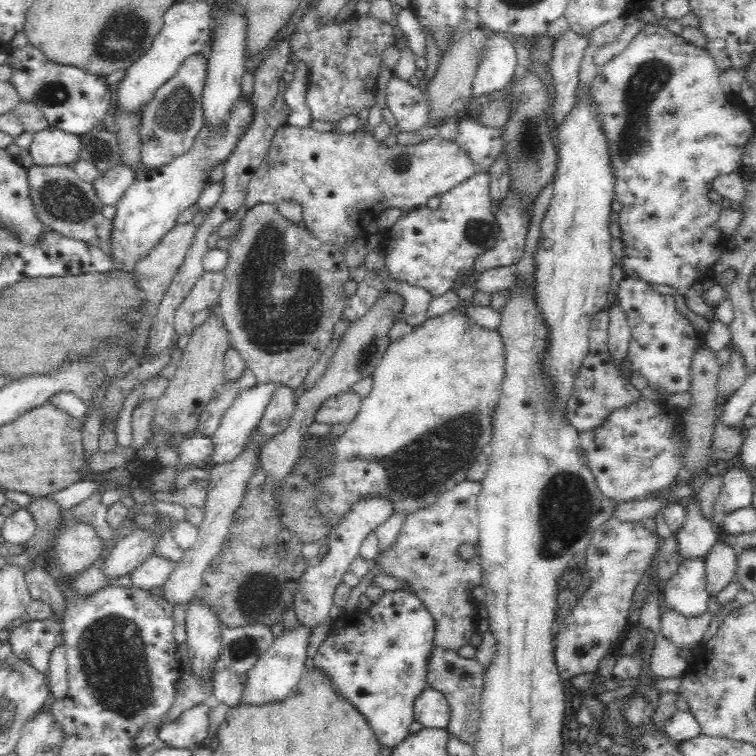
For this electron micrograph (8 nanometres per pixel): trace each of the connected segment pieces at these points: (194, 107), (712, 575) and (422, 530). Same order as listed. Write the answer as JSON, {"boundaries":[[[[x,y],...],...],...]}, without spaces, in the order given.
{"boundaries":[[[[203,54],[190,56],[184,60],[178,72],[156,90],[154,98],[140,112],[139,135],[142,141],[140,156],[143,168],[160,168],[193,147],[196,135],[204,127],[201,94],[206,69],[206,56]]],[[[717,541],[703,559],[705,560],[705,581],[708,592],[712,596],[736,580],[737,554],[729,545]]],[[[467,478],[456,484],[452,490],[440,494],[432,506],[417,510],[414,514],[406,515],[404,522],[402,522],[402,528],[398,532],[398,538],[394,539],[386,548],[380,549],[374,558],[373,565],[378,565],[382,574],[403,582],[405,584],[403,590],[411,592],[422,602],[422,606],[426,607],[435,622],[433,644],[448,650],[458,651],[459,648],[468,644],[472,634],[478,631],[481,620],[477,607],[479,602],[472,596],[472,591],[474,587],[482,584],[482,576],[484,576],[482,559],[479,558],[479,554],[472,559],[464,559],[460,555],[460,546],[462,544],[479,546],[477,504],[481,488],[482,483],[480,481]]]]}

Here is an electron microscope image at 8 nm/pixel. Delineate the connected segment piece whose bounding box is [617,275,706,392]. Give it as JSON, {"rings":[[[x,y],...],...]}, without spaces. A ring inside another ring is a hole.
{"rings":[[[624,276],[618,283],[618,302],[628,315],[628,323],[631,328],[629,351],[632,359],[632,370],[638,370],[642,376],[648,379],[648,384],[662,386],[668,391],[689,391],[690,363],[693,348],[696,343],[704,341],[706,334],[698,333],[690,321],[676,310],[676,302],[672,295],[662,295],[652,289],[652,285],[636,277]]]}

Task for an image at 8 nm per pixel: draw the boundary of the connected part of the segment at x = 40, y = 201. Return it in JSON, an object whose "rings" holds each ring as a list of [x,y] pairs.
{"rings":[[[33,164],[27,168],[27,179],[28,187],[30,187],[28,196],[35,210],[35,217],[44,226],[68,238],[100,246],[109,256],[111,220],[102,215],[103,204],[96,195],[92,183],[84,182],[74,172],[72,165],[67,164],[51,164],[50,166]]]}

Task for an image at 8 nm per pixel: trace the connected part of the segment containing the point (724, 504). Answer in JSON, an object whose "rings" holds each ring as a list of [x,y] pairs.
{"rings":[[[732,468],[723,475],[723,487],[714,504],[716,525],[723,522],[723,514],[740,507],[750,507],[754,490],[754,478],[746,468]]]}

